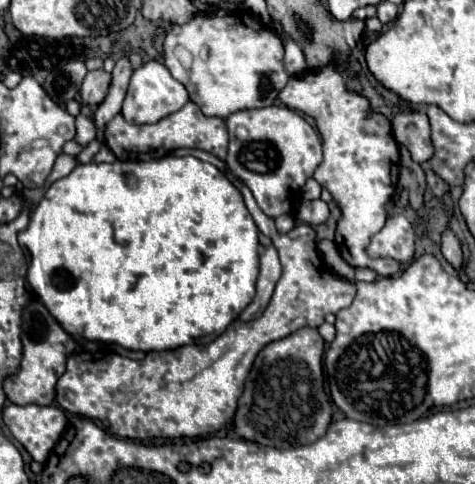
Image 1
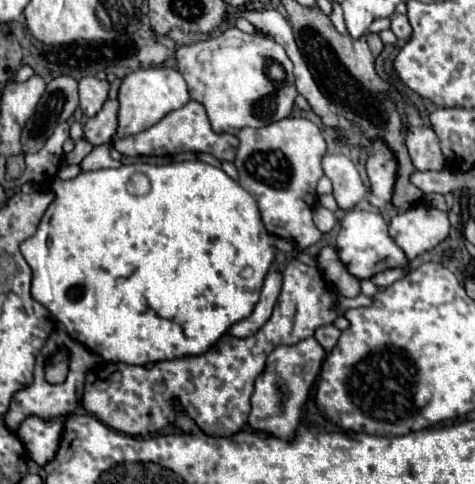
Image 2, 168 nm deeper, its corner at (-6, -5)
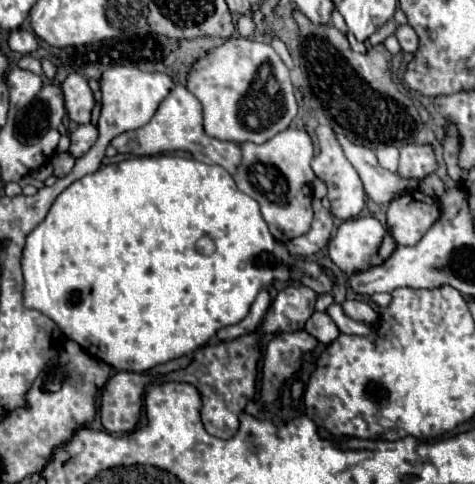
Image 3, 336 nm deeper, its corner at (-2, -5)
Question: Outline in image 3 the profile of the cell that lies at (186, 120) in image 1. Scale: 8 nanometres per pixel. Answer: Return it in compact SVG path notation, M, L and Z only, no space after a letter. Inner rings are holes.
M175 84L169 90L165 100L159 104L155 116L145 126L127 130L127 132L115 136L111 140L111 146L115 146L117 152L135 154L135 156L185 150L185 152L191 152L193 158L203 160L205 164L219 164L219 166L227 168L227 172L231 172L231 174L235 174L241 164L241 148L237 144L211 138L203 132L203 108L201 108L199 100L183 84Z

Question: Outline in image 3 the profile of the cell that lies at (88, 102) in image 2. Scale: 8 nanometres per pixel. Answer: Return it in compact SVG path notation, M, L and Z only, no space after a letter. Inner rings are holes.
M73 72L63 80L61 92L63 92L67 116L77 124L89 124L95 100L87 80L81 74Z

